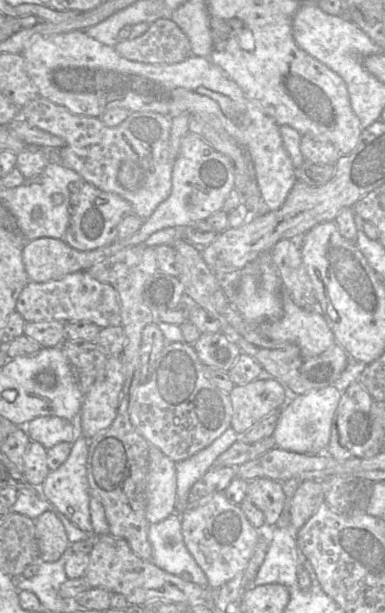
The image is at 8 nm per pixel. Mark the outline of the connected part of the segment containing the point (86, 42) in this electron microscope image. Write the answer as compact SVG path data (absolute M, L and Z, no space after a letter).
M85 30L36 38L22 56L39 96L74 114L100 117L114 108L158 112L169 118L196 114L222 129L251 156L257 185L270 211L281 207L297 182L296 168L284 148L280 126L208 57L189 56L173 64L132 61L120 56L114 47L91 38Z

